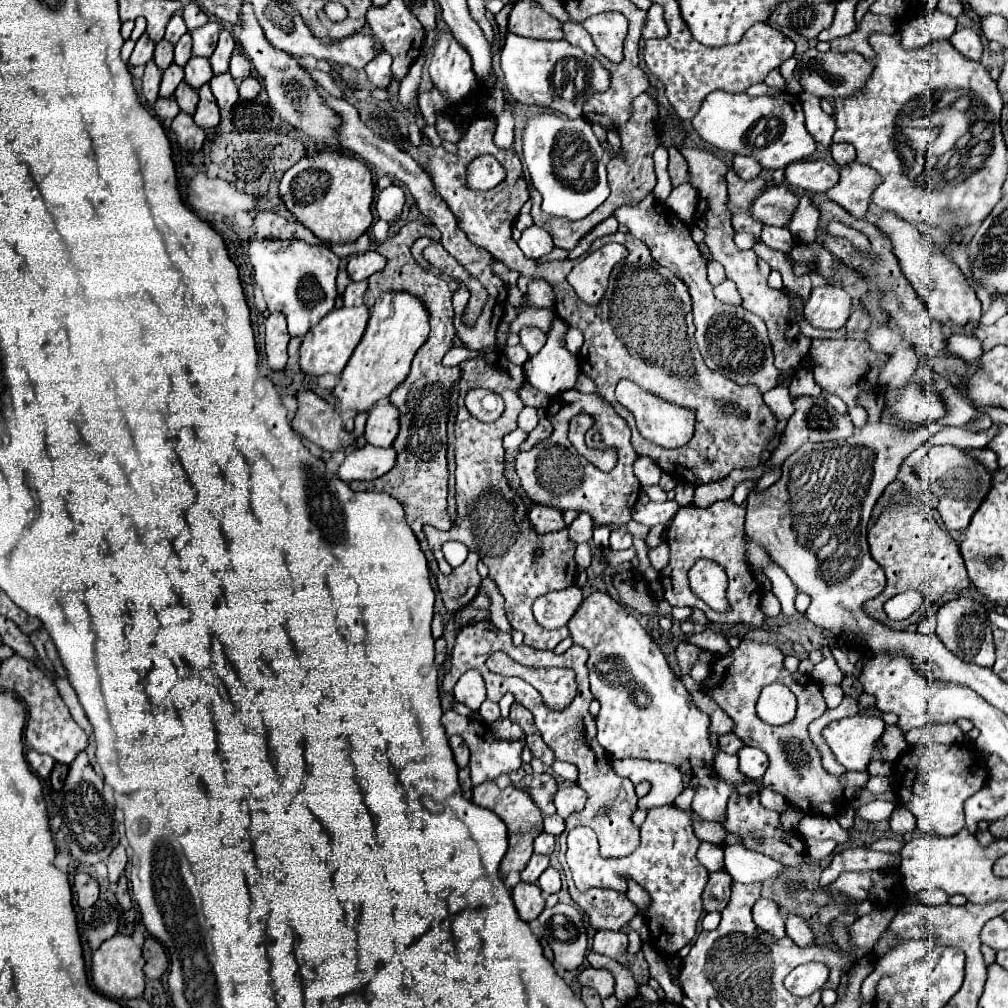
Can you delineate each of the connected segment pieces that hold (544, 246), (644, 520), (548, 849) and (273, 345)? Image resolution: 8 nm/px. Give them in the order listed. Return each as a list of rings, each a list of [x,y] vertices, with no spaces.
[[[531,226],[531,228],[523,230],[523,236],[517,244],[523,250],[523,254],[533,260],[537,260],[553,250],[553,240],[551,240],[549,232],[545,232],[539,226]]]
[[[667,500],[667,502],[647,502],[647,504],[637,504],[633,508],[633,520],[641,522],[645,526],[655,526],[661,522],[667,522],[675,512],[679,510],[675,500]]]
[[[541,832],[534,840],[534,853],[549,856],[553,852],[553,844],[555,844],[555,838],[551,834],[547,834],[547,832]]]
[[[275,312],[265,320],[265,352],[267,352],[267,364],[273,370],[281,370],[287,364],[287,344],[289,344],[289,332],[285,316]]]

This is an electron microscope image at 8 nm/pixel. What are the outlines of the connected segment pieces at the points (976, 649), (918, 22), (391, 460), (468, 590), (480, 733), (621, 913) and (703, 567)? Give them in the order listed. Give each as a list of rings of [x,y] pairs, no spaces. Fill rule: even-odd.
[[[967,594],[947,600],[935,614],[935,626],[937,626],[939,640],[947,646],[949,652],[953,652],[965,662],[973,662],[983,668],[993,666],[993,660],[995,660],[995,646],[991,636],[993,626],[989,622],[989,612],[981,600],[975,600]]]
[[[939,10],[925,12],[917,18],[905,20],[901,26],[901,44],[907,50],[925,46],[935,40],[949,40],[955,32],[955,18]]]
[[[365,444],[363,448],[353,448],[339,466],[339,478],[343,482],[351,480],[375,480],[387,474],[395,466],[395,448],[375,448]]]
[[[469,552],[465,562],[454,569],[449,576],[441,574],[437,566],[431,566],[431,570],[437,576],[437,586],[439,586],[441,598],[449,612],[457,612],[461,608],[465,608],[477,596],[481,580],[483,580],[477,570],[479,560],[480,556],[477,552]]]
[[[453,710],[445,712],[441,722],[443,722],[443,726],[445,726],[449,736],[459,734],[467,742],[467,746],[471,750],[471,764],[469,764],[471,766],[471,780],[473,780],[475,786],[483,784],[487,780],[495,780],[501,774],[509,774],[509,772],[517,770],[517,768],[521,768],[521,764],[523,764],[521,752],[525,748],[523,740],[499,740],[499,738],[493,736],[489,724],[479,722],[479,720],[471,720],[471,718],[461,716],[461,714],[453,712]]]
[[[593,888],[587,892],[569,893],[574,902],[589,916],[589,922],[597,930],[623,930],[627,922],[639,912],[637,906],[619,892]]]
[[[697,560],[697,564],[689,572],[691,576],[691,590],[705,600],[713,610],[725,612],[727,610],[727,574],[719,564],[711,560]]]

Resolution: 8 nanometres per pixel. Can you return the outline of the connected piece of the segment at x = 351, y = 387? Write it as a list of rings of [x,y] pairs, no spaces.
[[[383,292],[373,304],[367,330],[347,362],[341,382],[333,394],[341,402],[341,410],[371,410],[379,398],[387,398],[409,374],[415,352],[429,336],[429,312],[417,296],[409,292]]]

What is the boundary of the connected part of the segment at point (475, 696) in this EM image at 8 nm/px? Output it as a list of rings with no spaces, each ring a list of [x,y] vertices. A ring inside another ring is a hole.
[[[467,670],[459,682],[455,684],[453,696],[457,698],[457,702],[469,706],[471,710],[479,710],[481,702],[485,700],[485,682],[483,676],[475,670]]]

